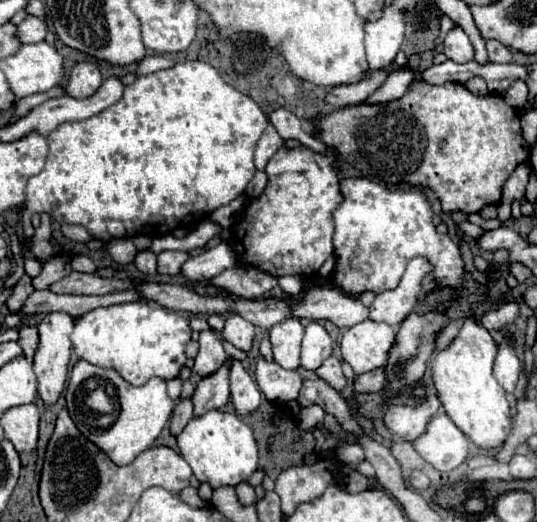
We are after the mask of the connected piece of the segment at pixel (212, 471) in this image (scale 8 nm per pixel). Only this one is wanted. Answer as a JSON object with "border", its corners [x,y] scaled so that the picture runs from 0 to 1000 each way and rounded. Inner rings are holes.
{"border":[[[408,784],[356,803],[341,830],[330,833],[330,852],[371,925],[389,925],[397,937],[441,933],[449,921],[460,921],[482,883],[471,826],[441,795]]]}

